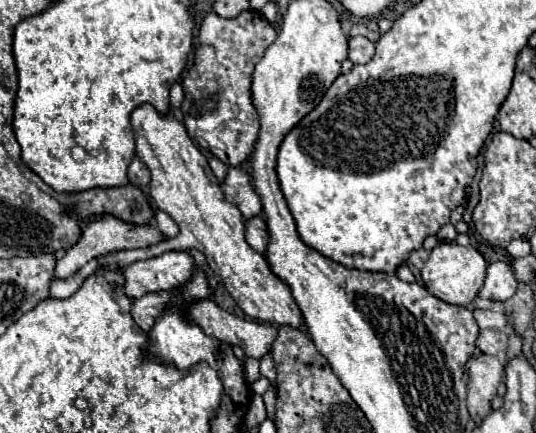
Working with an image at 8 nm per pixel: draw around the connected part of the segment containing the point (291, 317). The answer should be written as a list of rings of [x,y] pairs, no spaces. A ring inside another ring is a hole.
[[[142,104],[132,110],[130,122],[136,136],[136,156],[150,168],[150,198],[156,202],[160,210],[170,214],[174,222],[180,226],[180,234],[176,238],[164,240],[148,250],[120,250],[102,256],[100,260],[92,260],[82,266],[70,278],[56,278],[50,286],[50,298],[68,298],[72,296],[100,264],[106,268],[128,266],[138,260],[146,260],[152,256],[160,256],[170,250],[200,250],[210,268],[222,276],[226,290],[238,302],[238,306],[256,320],[268,320],[278,326],[300,326],[302,314],[298,304],[292,298],[290,288],[270,270],[268,260],[252,250],[244,238],[244,218],[240,210],[226,202],[224,192],[220,190],[220,182],[210,170],[208,158],[194,146],[184,124],[174,118],[172,112],[160,114],[152,104]]]

